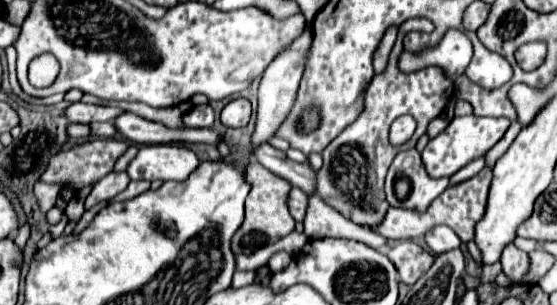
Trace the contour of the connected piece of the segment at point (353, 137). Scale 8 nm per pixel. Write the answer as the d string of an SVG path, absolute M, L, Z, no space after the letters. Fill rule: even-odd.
M412 18L406 20L400 28L398 28L398 40L390 52L390 60L388 66L382 74L376 74L372 78L372 82L368 84L366 90L366 108L364 112L338 136L334 138L326 150L322 152L324 158L324 166L318 172L318 196L332 208L336 208L342 216L350 218L352 222L360 224L360 226L376 226L386 210L388 210L388 202L382 194L382 182L386 176L386 170L390 166L390 162L394 160L394 156L402 150L410 150L416 146L418 138L426 132L428 124L442 116L446 104L450 102L450 98L454 96L454 80L448 78L440 66L428 66L422 68L418 72L412 74L402 74L400 70L396 70L396 58L402 52L402 40L408 32L412 30L420 30L420 32L432 32L434 26L430 20L426 18ZM410 114L414 116L418 128L414 132L414 136L404 144L404 146L392 146L388 142L388 130L390 124L398 118ZM342 146L350 146L354 150L340 150ZM374 174L376 174L376 182L374 182ZM368 186L374 186L374 202L370 208L358 208L358 202L364 198L364 194L370 190Z

